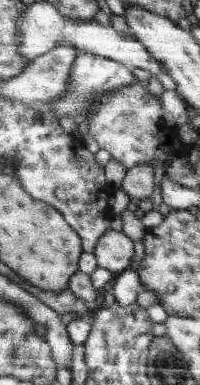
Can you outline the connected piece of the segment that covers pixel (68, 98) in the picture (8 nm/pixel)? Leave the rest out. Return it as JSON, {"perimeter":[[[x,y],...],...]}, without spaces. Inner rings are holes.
{"perimeter":[[[78,51],[75,61],[72,64],[70,75],[72,92],[47,105],[53,109],[53,114],[57,118],[69,115],[74,118],[77,124],[83,120],[90,121],[86,115],[91,114],[91,109],[95,106],[100,96],[108,95],[108,93],[122,90],[123,87],[134,86],[135,83],[138,83],[138,79],[134,77],[131,69],[127,68],[125,64],[118,63],[113,59],[106,59],[80,51]]]}

